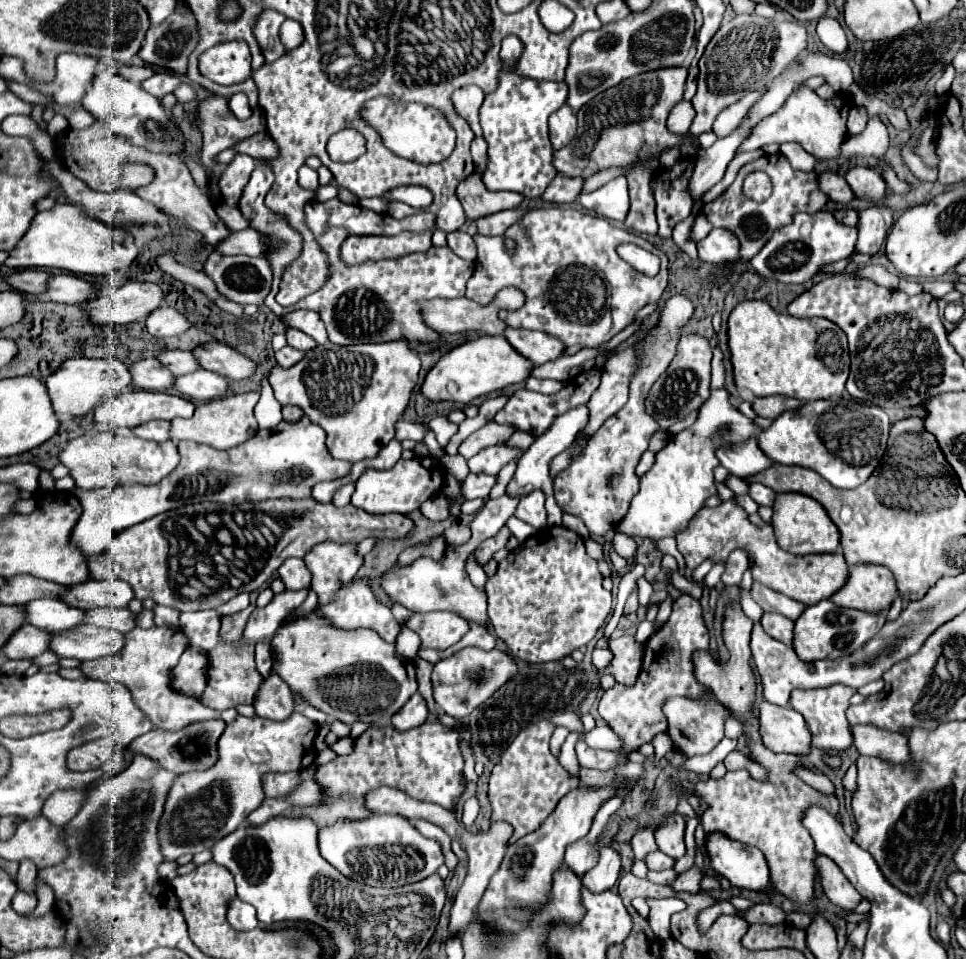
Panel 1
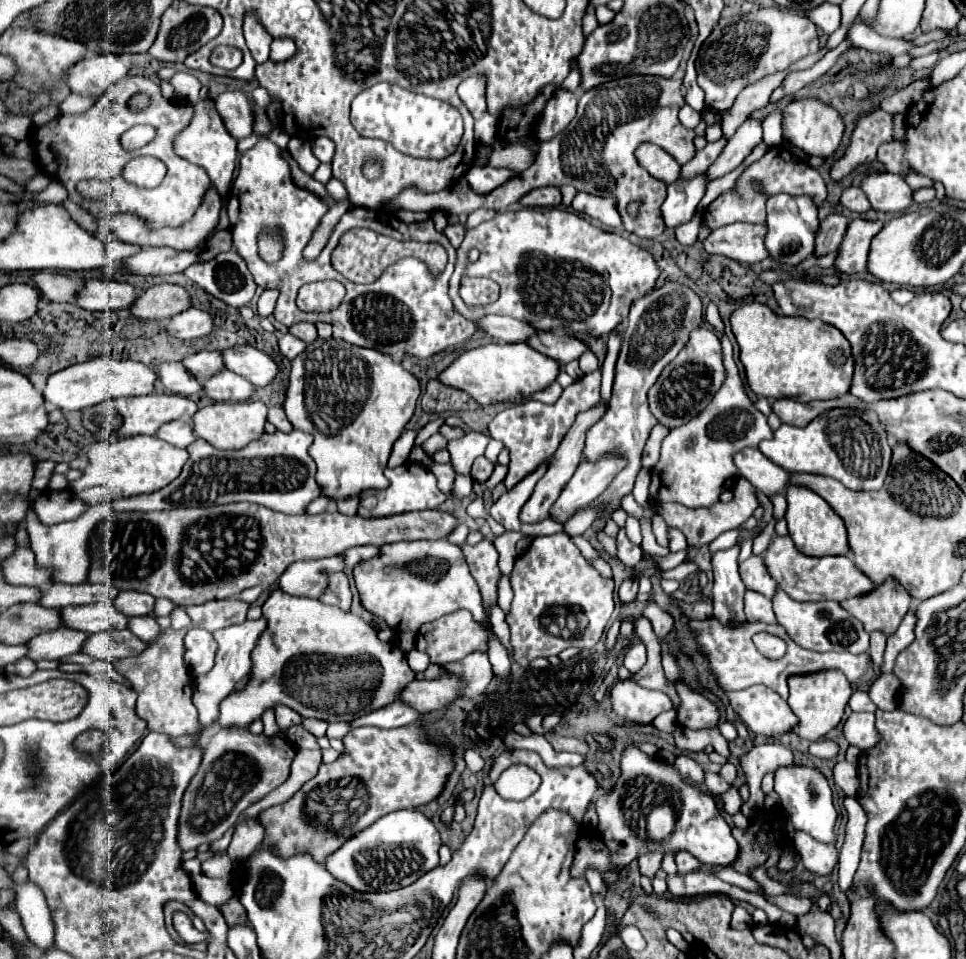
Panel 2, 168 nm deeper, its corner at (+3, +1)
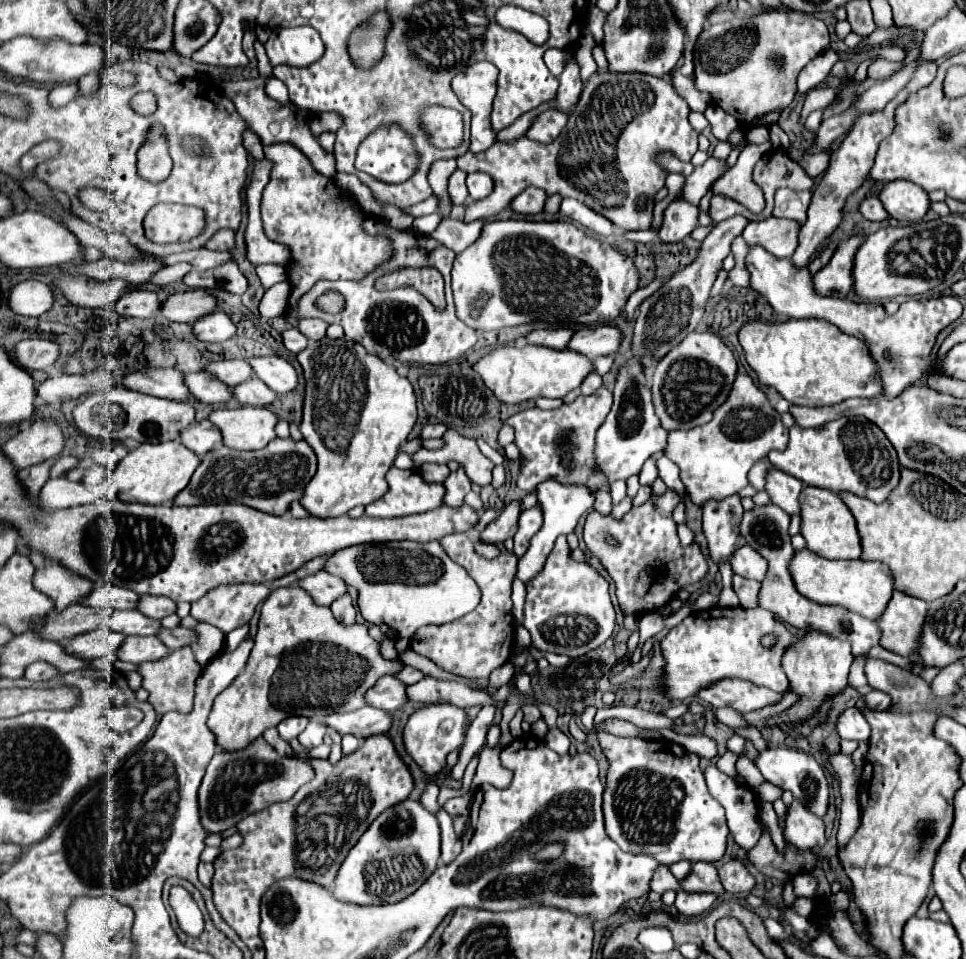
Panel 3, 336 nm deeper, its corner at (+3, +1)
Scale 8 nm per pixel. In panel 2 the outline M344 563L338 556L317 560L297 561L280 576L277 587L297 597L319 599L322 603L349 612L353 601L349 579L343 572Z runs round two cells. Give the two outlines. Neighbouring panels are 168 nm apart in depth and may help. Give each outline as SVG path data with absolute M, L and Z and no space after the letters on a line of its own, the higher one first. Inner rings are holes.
M338 556L297 561L280 576L277 587L288 595L319 599L329 585L329 574L343 570L344 563Z
M344 572L329 574L329 585L319 597L319 601L342 609L344 612L349 612L353 601L353 594L350 591L349 579Z

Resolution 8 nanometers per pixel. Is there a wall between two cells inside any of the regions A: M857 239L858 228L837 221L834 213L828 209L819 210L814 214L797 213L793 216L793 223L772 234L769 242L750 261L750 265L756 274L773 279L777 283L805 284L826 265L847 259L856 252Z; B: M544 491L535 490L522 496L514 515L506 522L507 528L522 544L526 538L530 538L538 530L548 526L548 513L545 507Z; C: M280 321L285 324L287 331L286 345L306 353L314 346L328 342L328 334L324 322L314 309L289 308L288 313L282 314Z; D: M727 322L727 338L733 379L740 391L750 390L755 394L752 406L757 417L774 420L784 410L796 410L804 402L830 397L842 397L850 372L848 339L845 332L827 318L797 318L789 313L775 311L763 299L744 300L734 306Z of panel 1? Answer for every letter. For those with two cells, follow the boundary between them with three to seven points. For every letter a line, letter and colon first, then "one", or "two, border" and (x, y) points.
A: one
B: two, border (514, 514), (531, 525), (536, 531)
C: two, border (287, 329), (289, 327), (300, 329), (307, 333), (317, 344)
D: two, border (756, 397), (780, 394), (795, 397), (802, 402)

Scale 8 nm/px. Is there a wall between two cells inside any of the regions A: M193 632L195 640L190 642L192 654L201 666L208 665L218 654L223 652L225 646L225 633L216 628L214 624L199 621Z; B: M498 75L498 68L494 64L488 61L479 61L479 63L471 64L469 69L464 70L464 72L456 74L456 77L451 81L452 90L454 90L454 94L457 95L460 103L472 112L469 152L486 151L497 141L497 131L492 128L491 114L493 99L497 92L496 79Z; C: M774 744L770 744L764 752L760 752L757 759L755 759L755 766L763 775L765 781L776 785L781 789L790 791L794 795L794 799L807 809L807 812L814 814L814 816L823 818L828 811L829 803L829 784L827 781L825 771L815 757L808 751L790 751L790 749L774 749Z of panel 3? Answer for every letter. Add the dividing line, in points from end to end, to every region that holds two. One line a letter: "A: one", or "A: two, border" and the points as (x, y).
A: one
B: one
C: one

